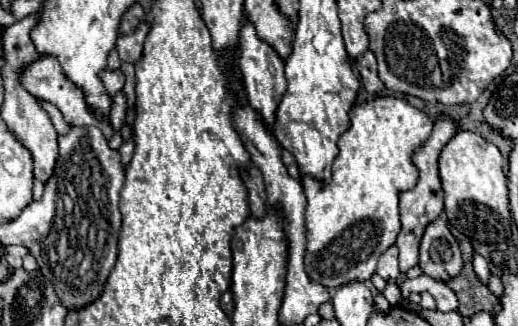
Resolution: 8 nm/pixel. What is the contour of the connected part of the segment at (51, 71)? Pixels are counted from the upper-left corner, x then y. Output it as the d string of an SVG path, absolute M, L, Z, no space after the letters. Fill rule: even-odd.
M40 58L28 66L24 66L18 74L18 82L34 96L42 98L42 100L48 100L52 102L54 106L58 106L58 110L62 112L64 120L74 124L74 126L102 126L102 132L112 138L114 130L108 122L98 122L92 114L90 114L90 108L86 106L86 100L82 98L82 92L72 84L72 82L66 82L66 76L62 74L62 68L58 66L58 62L54 62L54 58Z

